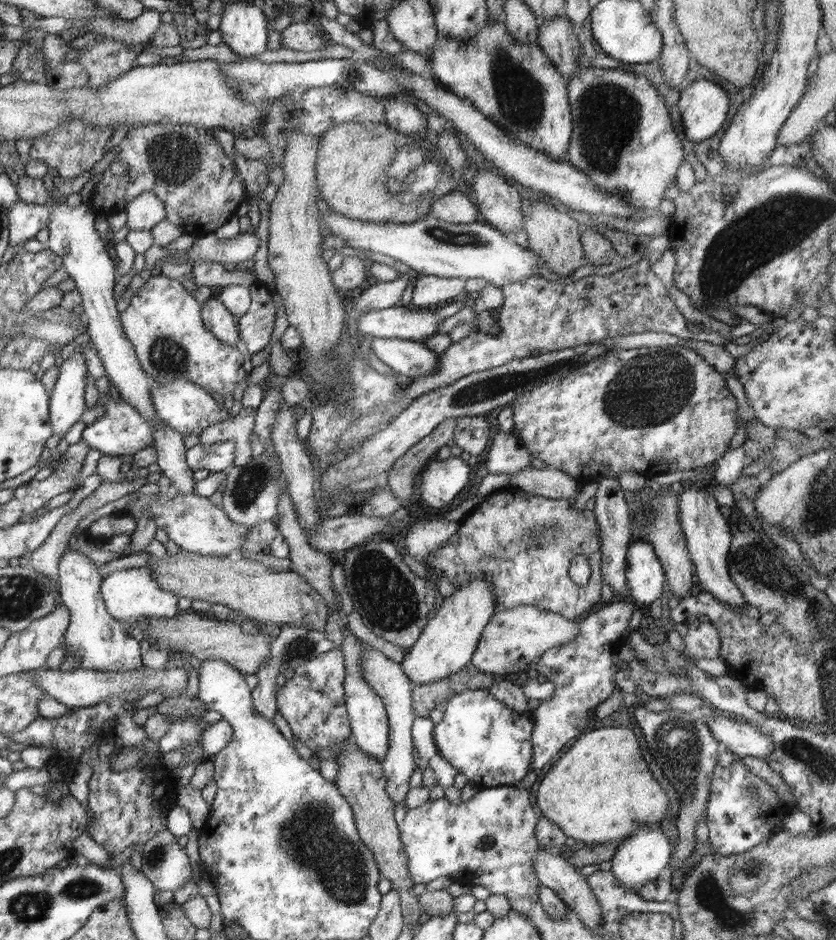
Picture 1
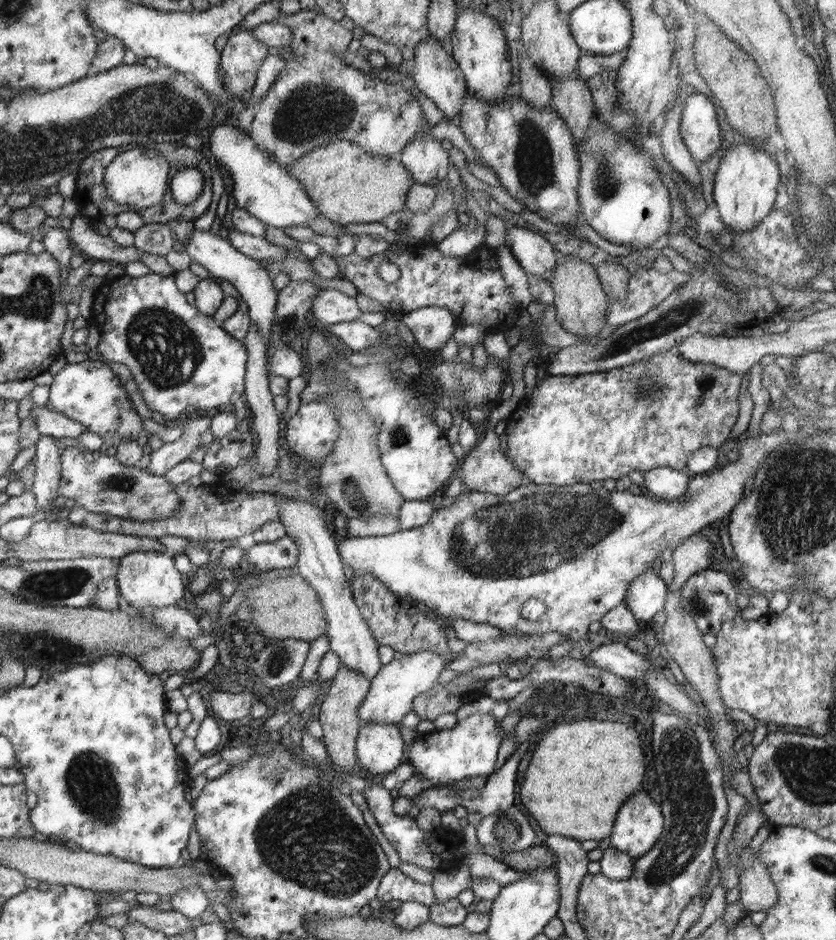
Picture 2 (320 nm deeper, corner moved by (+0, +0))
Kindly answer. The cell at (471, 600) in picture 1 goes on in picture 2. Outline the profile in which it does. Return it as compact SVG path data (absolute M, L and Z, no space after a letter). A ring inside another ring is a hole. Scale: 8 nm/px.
M419 650L412 654L398 655L385 664L369 686L369 692L360 706L360 725L367 722L398 724L410 710L414 699L439 683L439 676L450 660L432 650Z

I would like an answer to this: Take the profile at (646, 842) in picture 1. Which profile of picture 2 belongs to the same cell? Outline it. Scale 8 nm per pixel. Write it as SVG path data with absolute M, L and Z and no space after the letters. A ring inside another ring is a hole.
M639 790L618 810L609 836L610 846L637 859L658 842L664 821L661 806Z

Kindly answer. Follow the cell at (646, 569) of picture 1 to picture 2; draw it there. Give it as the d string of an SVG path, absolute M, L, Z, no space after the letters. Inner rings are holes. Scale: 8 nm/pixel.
M649 568L644 574L638 575L630 584L628 593L626 594L626 599L623 601L628 607L628 610L632 612L636 620L650 620L654 618L655 614L663 611L666 605L668 593L668 586L666 582L662 580L660 575L654 573L652 568Z

